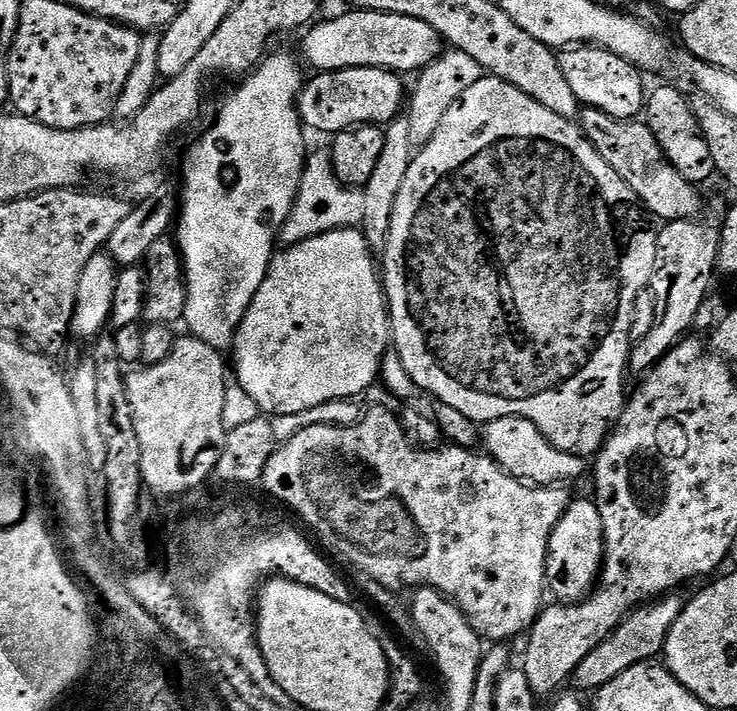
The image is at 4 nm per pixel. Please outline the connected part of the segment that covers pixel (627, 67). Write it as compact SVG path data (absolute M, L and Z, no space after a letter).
M593 44L569 46L559 53L559 57L562 75L566 78L570 90L574 90L574 94L580 99L581 105L602 110L602 114L610 114L610 118L615 120L634 120L645 111L645 77L640 69L634 67L630 62L626 62L626 58L618 58L618 54L610 54L610 50L602 50Z

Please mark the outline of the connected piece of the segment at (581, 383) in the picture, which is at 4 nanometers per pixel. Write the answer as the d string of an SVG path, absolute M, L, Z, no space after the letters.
M485 75L482 80L474 83L474 86L470 86L443 113L440 125L434 131L433 137L430 138L427 145L421 147L413 155L412 164L406 170L406 178L402 181L402 190L398 190L398 198L394 202L394 214L388 231L388 244L384 247L382 253L382 259L384 259L384 264L382 260L382 283L390 317L390 336L396 339L394 351L402 358L402 366L406 366L406 374L410 374L413 385L419 391L421 388L422 391L437 396L437 401L440 404L454 406L454 410L458 410L460 414L466 414L466 418L470 418L478 426L483 426L503 416L526 418L530 422L534 422L534 426L538 426L538 430L542 430L542 434L558 450L569 452L572 456L595 457L600 447L604 445L604 441L608 439L608 433L614 422L620 419L620 413L624 411L626 403L624 375L629 375L630 372L628 353L630 351L632 311L638 294L645 291L646 288L646 284L644 284L644 256L652 258L656 255L657 229L652 228L651 223L653 224L653 221L650 219L644 205L641 204L638 194L634 194L634 190L630 190L630 186L626 186L626 182L622 182L622 178L618 178L618 174L614 174L614 170L610 170L610 166L606 166L606 158L602 158L598 154L596 147L584 137L584 133L578 130L573 121L554 114L554 110L546 110L546 106L538 106L538 102L534 102L534 98L522 94L522 90L502 82L497 76Z

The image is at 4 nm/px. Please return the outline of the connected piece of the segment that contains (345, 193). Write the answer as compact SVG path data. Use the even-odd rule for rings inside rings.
M327 151L316 152L304 161L300 173L300 185L296 190L296 200L289 210L285 222L279 225L278 240L281 245L301 244L315 236L333 232L338 228L355 228L362 222L366 198L363 191L350 188L336 177L331 155Z

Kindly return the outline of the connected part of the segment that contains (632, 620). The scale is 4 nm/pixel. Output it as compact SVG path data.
M665 594L629 612L625 620L607 638L598 642L598 646L594 646L594 650L590 650L590 654L582 658L578 669L581 686L589 690L601 688L606 686L606 682L618 678L622 670L630 670L630 666L643 660L657 659L664 651L664 643L668 640L668 632L673 622L679 618L686 603L685 597L676 595L680 594Z

